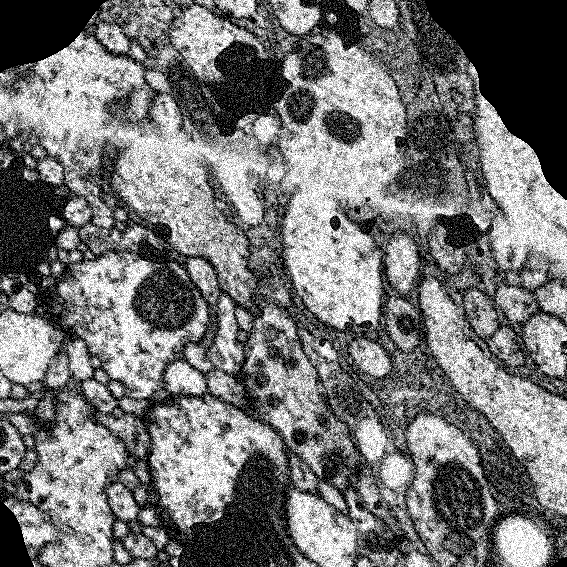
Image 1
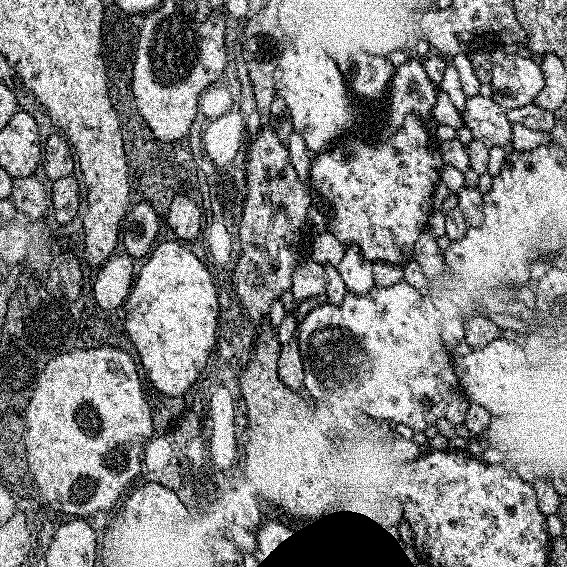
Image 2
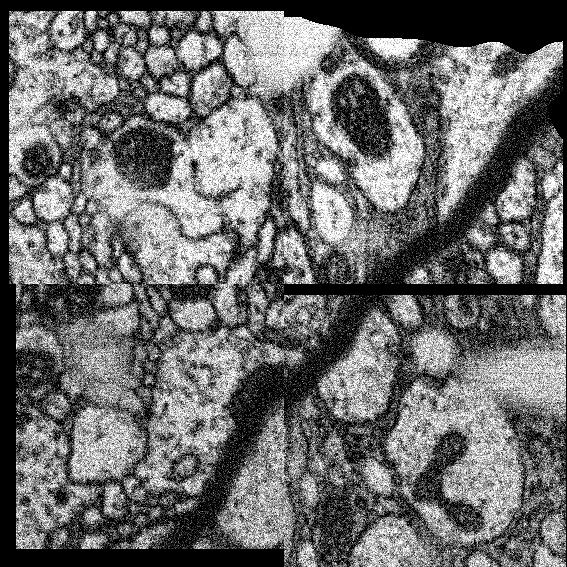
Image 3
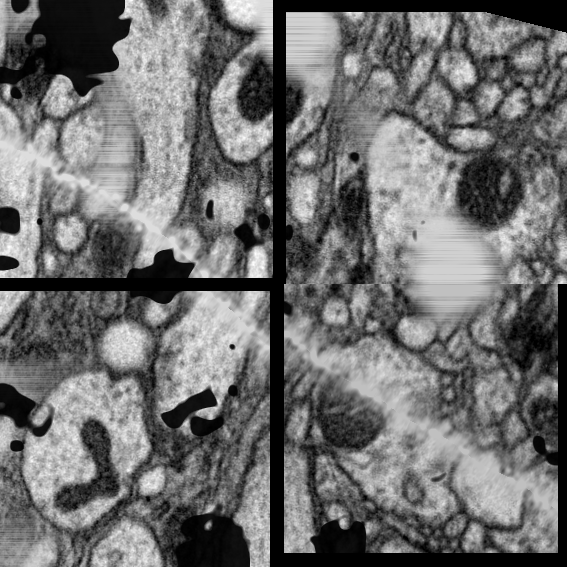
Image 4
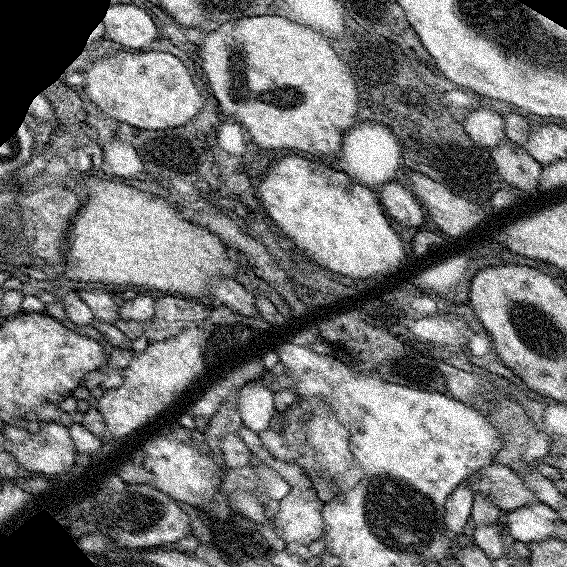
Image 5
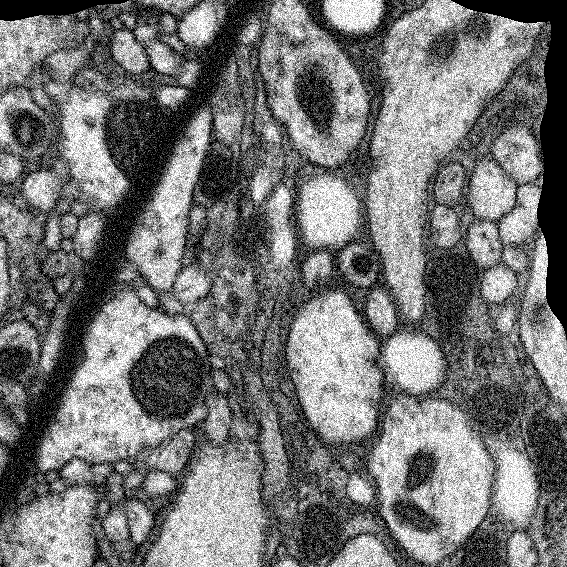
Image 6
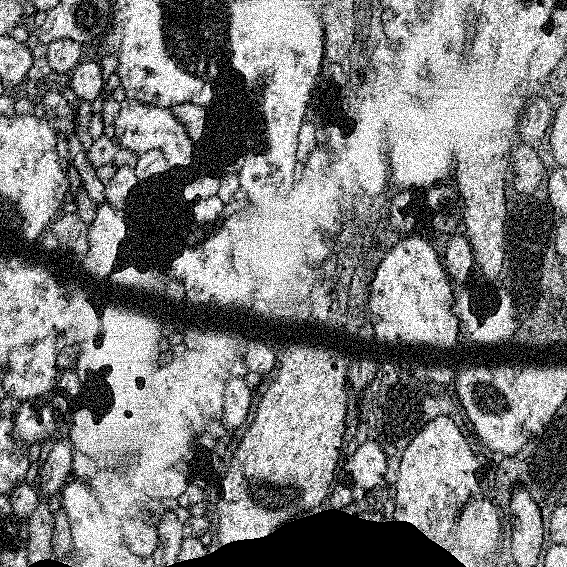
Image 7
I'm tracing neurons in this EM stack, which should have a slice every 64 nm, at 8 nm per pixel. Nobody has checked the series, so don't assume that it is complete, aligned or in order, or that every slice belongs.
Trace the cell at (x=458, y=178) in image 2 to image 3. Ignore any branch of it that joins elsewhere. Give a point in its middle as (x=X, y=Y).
(x=116, y=289)

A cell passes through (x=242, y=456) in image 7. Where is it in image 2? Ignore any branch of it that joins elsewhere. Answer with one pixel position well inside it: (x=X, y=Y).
(x=297, y=469)

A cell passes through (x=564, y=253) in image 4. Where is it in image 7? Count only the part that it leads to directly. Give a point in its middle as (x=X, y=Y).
(x=86, y=81)

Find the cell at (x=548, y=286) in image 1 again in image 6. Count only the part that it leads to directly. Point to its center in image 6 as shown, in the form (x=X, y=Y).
(x=516, y=229)

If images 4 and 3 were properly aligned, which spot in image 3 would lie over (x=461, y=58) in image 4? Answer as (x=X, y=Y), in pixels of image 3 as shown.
(x=196, y=31)

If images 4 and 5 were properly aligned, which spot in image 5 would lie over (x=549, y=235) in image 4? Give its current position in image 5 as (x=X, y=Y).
(x=343, y=564)

